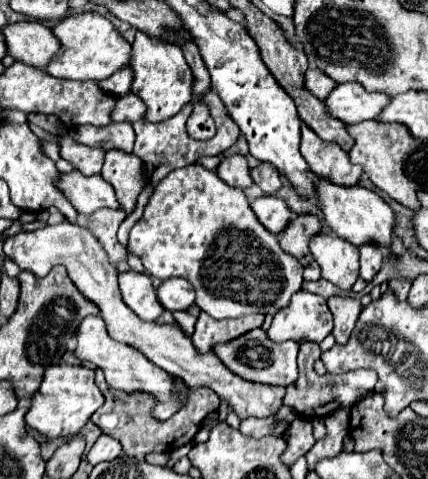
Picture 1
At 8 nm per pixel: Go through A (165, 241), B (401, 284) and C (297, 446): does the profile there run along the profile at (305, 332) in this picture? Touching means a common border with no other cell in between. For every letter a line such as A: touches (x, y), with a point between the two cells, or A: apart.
A: touches (289, 301)
B: apart
C: apart

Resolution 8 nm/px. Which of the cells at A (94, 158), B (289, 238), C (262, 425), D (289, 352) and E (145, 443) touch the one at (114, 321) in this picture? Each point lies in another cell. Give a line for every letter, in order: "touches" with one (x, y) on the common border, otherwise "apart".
A: apart
B: apart
C: touches (256, 417)
D: touches (242, 377)
E: touches (199, 385)

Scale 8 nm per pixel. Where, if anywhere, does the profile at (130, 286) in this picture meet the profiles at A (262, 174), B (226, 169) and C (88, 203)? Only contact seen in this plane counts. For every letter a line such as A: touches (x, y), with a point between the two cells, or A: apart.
A: apart
B: apart
C: apart

